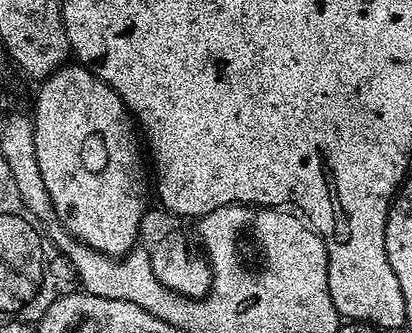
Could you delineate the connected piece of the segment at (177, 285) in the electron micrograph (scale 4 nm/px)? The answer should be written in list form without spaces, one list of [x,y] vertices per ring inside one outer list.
[[[152,206],[142,214],[140,236],[148,243],[146,251],[158,282],[180,296],[199,298],[205,296],[212,287],[212,267],[194,244],[192,249],[192,244],[188,241],[187,234],[180,229],[180,224],[181,221],[177,217]]]

